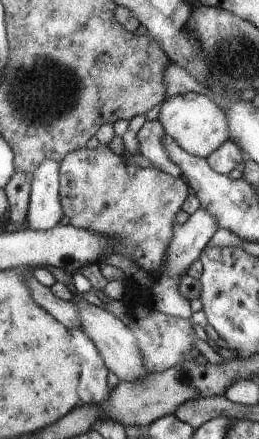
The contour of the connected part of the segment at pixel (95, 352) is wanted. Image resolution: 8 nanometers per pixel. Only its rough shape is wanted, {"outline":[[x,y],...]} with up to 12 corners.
{"outline":[[73,331],[81,359],[81,405],[99,405],[113,393],[109,370],[93,340]]}

